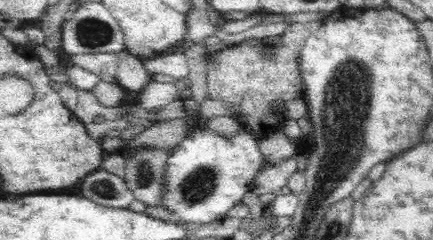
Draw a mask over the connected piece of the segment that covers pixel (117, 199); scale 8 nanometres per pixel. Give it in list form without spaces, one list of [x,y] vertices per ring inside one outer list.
[[[104,169],[96,170],[84,178],[80,192],[98,204],[114,208],[128,207],[136,199],[135,190],[128,186],[124,176]]]

